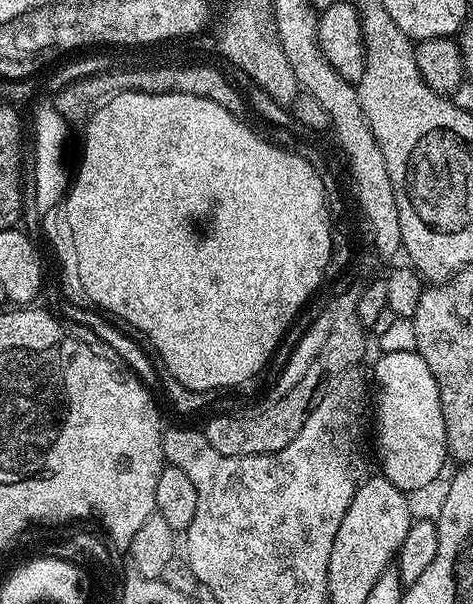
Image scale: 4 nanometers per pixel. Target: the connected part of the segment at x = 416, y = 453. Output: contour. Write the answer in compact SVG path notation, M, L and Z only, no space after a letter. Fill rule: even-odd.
M416 350L405 352L382 353L373 366L375 383L375 438L381 441L380 473L395 488L412 492L429 486L441 474L447 463L445 448L445 425L443 424L443 408L439 400L439 384L435 384L435 376L431 376L431 368L427 368L427 360L419 356Z

